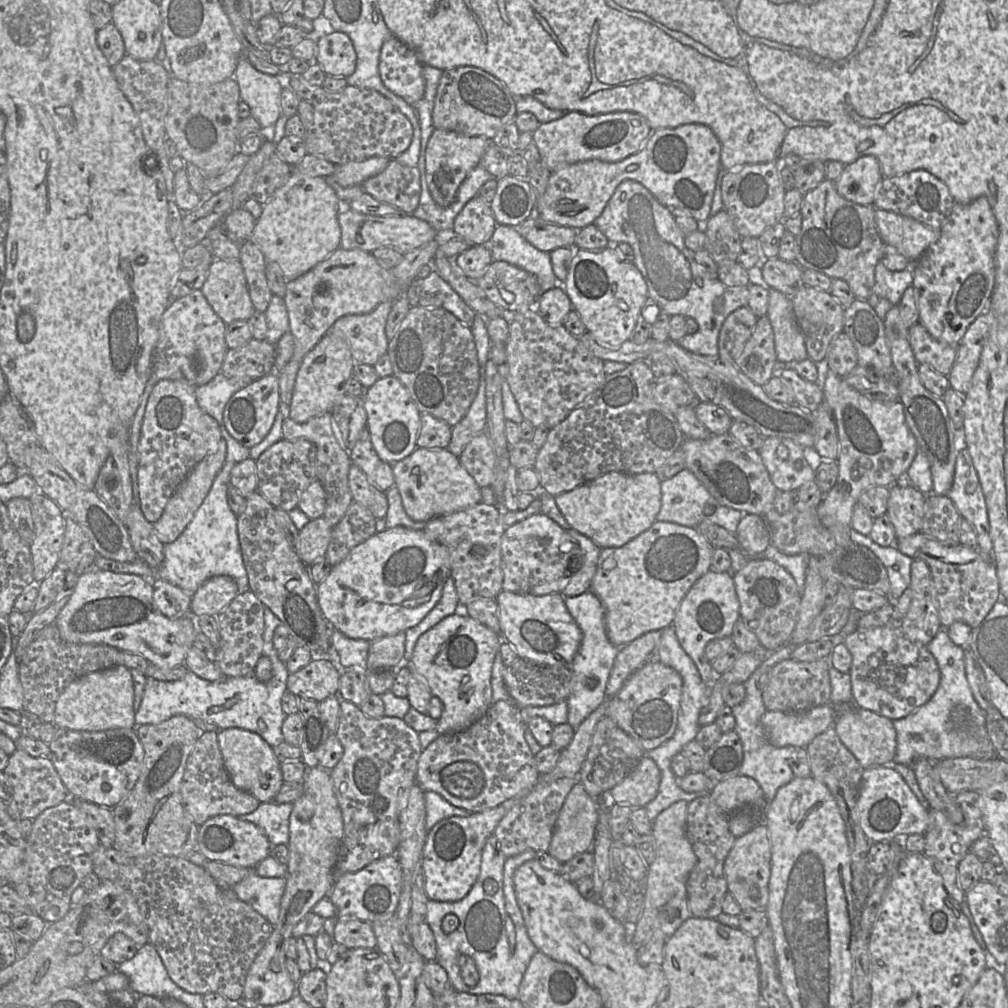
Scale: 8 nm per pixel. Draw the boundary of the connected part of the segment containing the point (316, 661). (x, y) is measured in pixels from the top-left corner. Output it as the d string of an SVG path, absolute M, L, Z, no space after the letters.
M314 657L306 666L289 674L287 690L295 696L302 695L307 699L321 702L329 696L338 694L340 676L341 668L331 657Z

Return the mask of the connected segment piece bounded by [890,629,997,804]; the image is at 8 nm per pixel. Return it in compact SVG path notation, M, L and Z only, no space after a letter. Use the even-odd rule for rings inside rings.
M940 629L927 644L928 651L935 658L940 670L940 682L933 696L922 706L904 718L893 720L897 734L897 749L892 765L908 784L918 800L926 804L925 797L919 787L912 763L918 758L927 758L933 762L948 758L972 757L976 759L992 759L997 757L986 730L986 715L975 700L969 686L966 672L965 648L955 645L945 629ZM960 708L970 719L970 728L954 726L952 716Z

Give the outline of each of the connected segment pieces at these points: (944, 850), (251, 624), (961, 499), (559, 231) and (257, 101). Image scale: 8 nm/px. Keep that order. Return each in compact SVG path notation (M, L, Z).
M961 791L954 794L955 802L964 815L964 821L960 825L953 824L941 811L929 810L929 826L924 834L924 854L932 861L934 869L942 877L946 891L960 905L965 901L966 892L959 886L958 865L969 852L972 844L985 835L985 826L981 811L983 801L980 792L981 791Z
M251 591L239 593L217 615L220 642L212 660L225 677L255 675L255 668L263 652L264 605Z
M966 448L958 451L954 479L947 496L961 518L967 520L975 531L978 550L992 558L992 541L989 532L988 513L977 472Z
M536 215L515 227L537 249L550 253L560 247L575 247L577 229L545 222Z
M244 55L238 60L234 79L239 86L240 99L250 107L251 116L263 130L270 130L282 115L280 95L285 81L258 71Z

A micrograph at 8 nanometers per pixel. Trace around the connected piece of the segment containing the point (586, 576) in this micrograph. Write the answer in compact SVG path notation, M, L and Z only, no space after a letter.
M574 529L566 531L577 540L580 546L580 555L570 563L572 577L561 592L564 597L573 597L590 590L601 548L587 536Z

